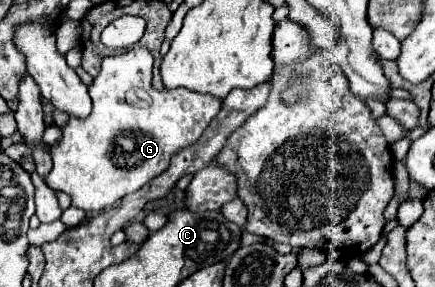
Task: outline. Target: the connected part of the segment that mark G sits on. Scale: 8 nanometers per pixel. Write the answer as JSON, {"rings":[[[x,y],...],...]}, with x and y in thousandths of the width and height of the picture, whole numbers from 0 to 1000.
{"rings":[[[308,164],[280,192],[239,199],[234,240],[216,289],[202,303],[211,338],[211,394],[198,415],[161,415],[156,436],[143,449],[143,484],[133,505],[120,505],[120,596],[106,617],[106,645],[124,666],[147,666],[161,679],[166,714],[193,728],[198,742],[234,735],[248,714],[262,714],[294,672],[326,659],[354,617],[372,610],[391,554],[451,498],[460,470],[474,456],[483,422],[510,380],[510,345],[474,324],[451,324],[432,310],[391,310],[391,317],[359,317],[349,300],[349,240],[354,202],[336,164]]]}

